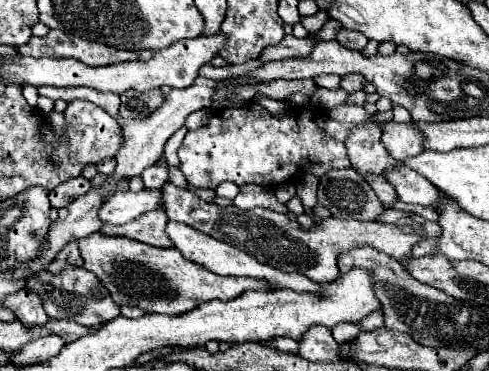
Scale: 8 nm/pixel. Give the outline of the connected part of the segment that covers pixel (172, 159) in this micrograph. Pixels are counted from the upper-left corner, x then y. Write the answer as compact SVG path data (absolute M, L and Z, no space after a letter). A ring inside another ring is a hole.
M183 125L183 127L181 127L179 131L175 131L175 133L173 133L173 137L167 141L167 145L165 145L165 159L167 159L167 163L169 163L169 165L175 165L175 167L179 167L177 147L181 145L181 141L183 141L185 133L187 133L187 127Z

